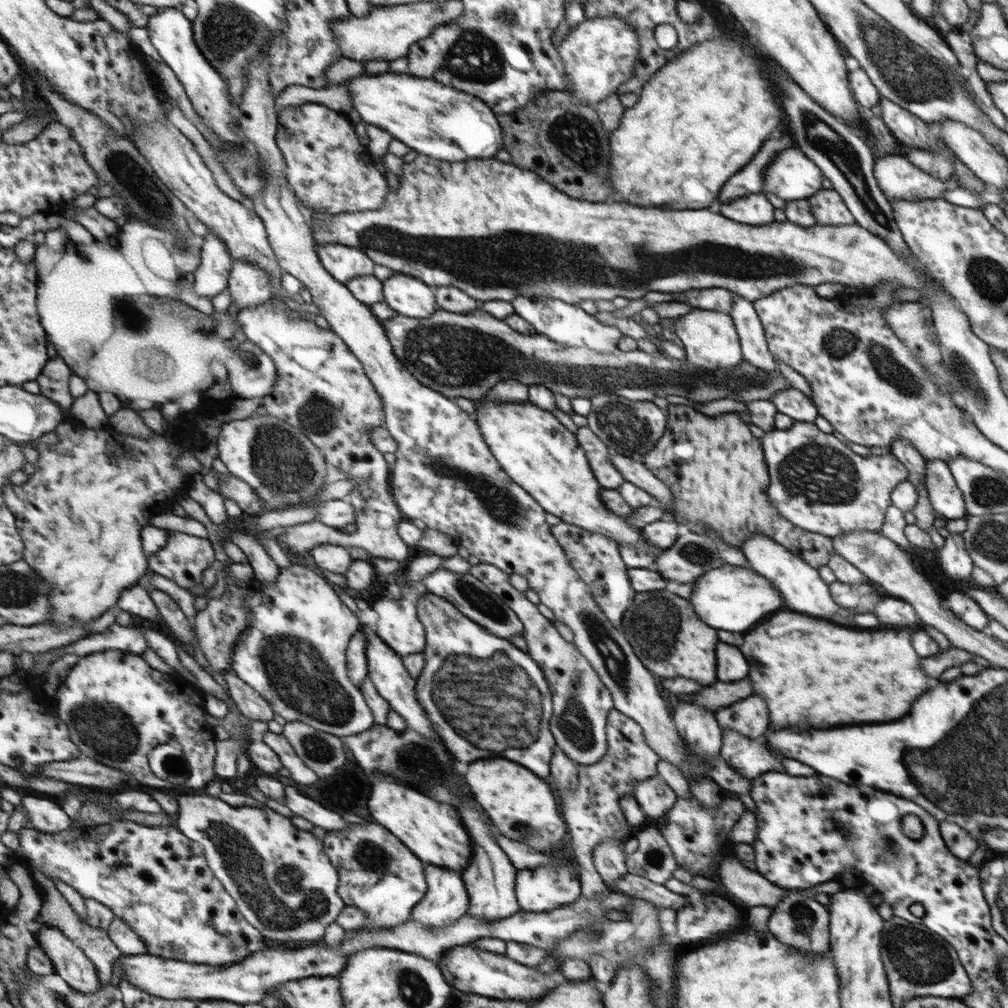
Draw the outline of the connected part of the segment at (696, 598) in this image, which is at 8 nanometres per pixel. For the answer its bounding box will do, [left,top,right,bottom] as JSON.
[690,564,785,637]

